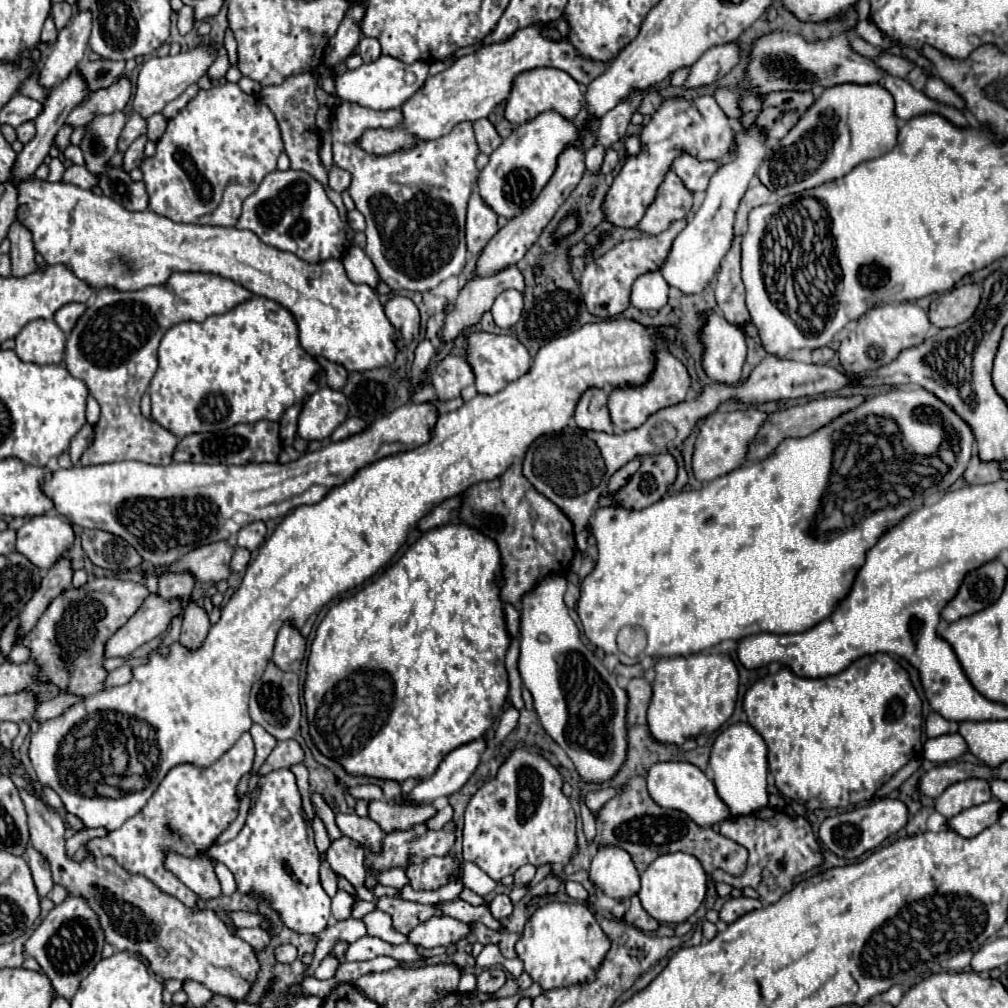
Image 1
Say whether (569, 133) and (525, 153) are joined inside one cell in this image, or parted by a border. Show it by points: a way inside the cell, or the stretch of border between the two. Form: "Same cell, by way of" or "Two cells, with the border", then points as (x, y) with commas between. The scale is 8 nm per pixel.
Same cell, by way of (547, 141)

